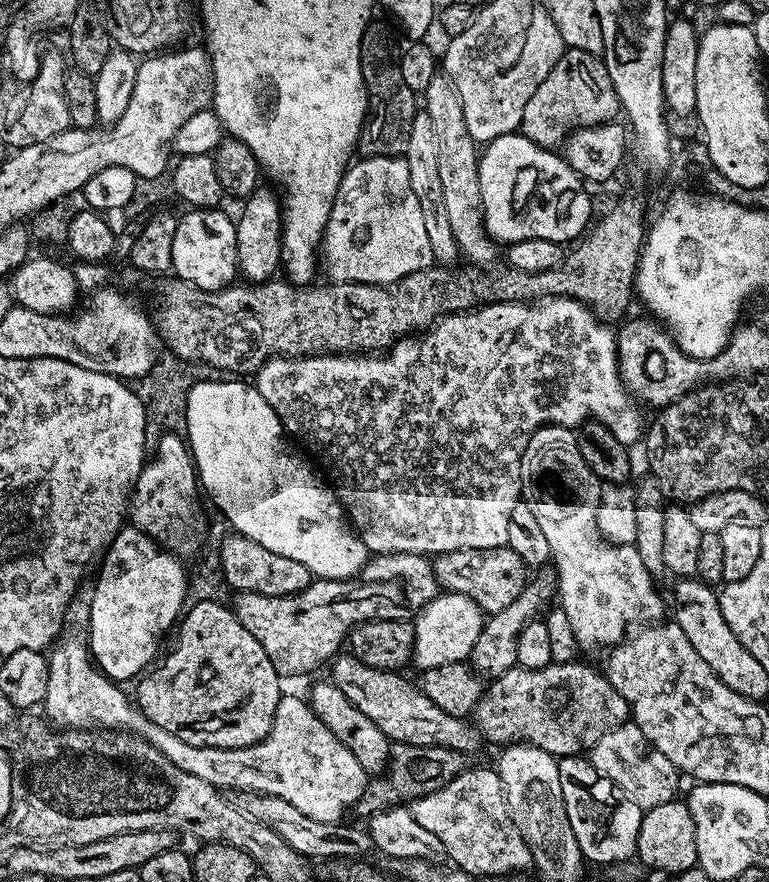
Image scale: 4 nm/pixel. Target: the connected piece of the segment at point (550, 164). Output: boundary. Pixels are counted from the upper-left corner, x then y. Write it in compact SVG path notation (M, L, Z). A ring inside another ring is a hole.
M514 131L488 141L483 145L479 158L484 229L493 240L507 246L522 242L526 238L546 238L564 246L567 245L567 240L576 242L585 235L593 219L592 200L584 189L585 181L568 165L563 155L557 154L553 149L538 146L519 131Z

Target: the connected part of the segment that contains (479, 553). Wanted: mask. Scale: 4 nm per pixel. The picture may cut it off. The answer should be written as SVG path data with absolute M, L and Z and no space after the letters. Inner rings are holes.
M507 545L439 553L432 565L437 583L445 591L462 593L489 615L510 606L528 582L528 569L522 558Z

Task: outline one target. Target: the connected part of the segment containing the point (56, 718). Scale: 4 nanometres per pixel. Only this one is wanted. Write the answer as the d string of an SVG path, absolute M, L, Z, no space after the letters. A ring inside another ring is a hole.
M81 587L64 615L64 631L51 645L48 656L48 685L46 698L42 705L43 715L57 729L67 730L123 730L144 737L163 756L170 758L178 770L186 770L186 774L194 774L194 778L202 778L202 782L210 782L215 788L229 790L237 788L241 794L274 795L293 803L298 810L317 822L341 823L350 810L355 809L370 779L369 773L362 770L362 762L334 738L334 734L314 714L311 703L307 699L299 700L296 696L281 695L278 710L274 714L274 722L270 734L262 742L245 748L211 748L210 746L190 746L190 742L182 742L174 734L162 730L154 722L150 722L139 707L123 692L121 685L105 676L96 667L88 651L88 627L90 626L90 606L92 605L92 588Z

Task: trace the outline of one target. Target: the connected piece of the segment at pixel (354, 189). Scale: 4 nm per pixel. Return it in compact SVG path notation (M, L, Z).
M365 156L348 165L344 171L342 182L338 186L338 194L330 216L324 226L322 241L322 268L328 271L327 279L332 282L347 282L349 284L396 284L406 274L414 274L418 270L429 267L433 263L430 250L430 238L426 235L426 221L422 218L422 206L418 206L418 198L414 198L414 190L410 190L410 166L403 156Z

